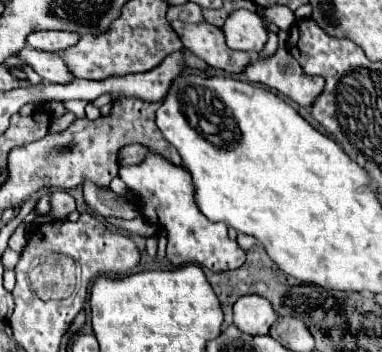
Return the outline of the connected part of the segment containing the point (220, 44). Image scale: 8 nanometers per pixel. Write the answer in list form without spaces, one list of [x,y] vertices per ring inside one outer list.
[[[206,21],[202,23],[172,23],[174,31],[182,39],[184,47],[196,53],[200,59],[204,59],[208,65],[216,69],[224,69],[228,73],[240,73],[250,63],[252,55],[244,51],[234,51],[226,45],[224,33],[220,27],[210,25]]]

